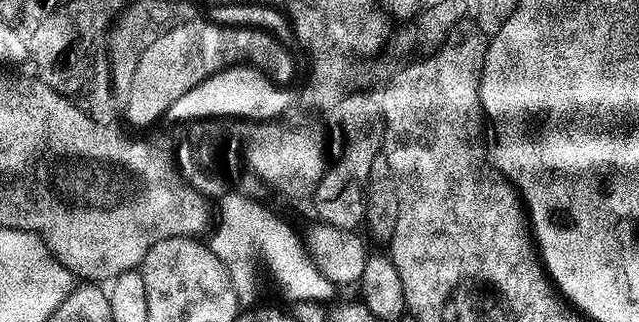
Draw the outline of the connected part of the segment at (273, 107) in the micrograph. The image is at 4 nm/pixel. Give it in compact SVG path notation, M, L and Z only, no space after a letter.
M247 65L229 67L214 77L200 82L178 97L167 110L165 120L172 123L204 119L206 117L234 117L246 121L272 121L286 112L296 101L296 95L284 85L277 85L256 68Z

